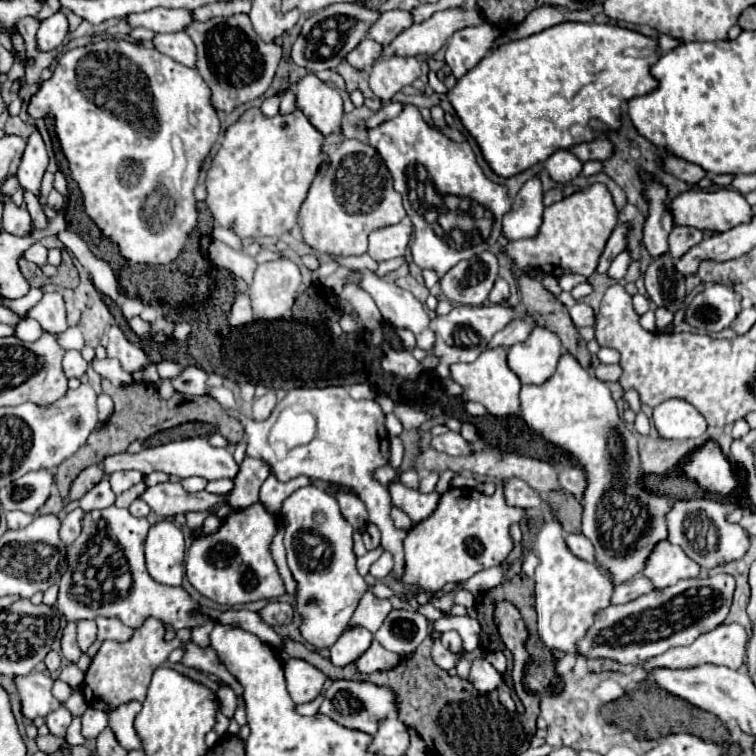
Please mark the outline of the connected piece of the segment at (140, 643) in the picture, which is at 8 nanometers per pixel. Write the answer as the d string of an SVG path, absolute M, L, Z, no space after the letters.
M147 618L147 622L143 622L143 626L139 626L139 630L135 630L127 642L103 642L85 674L83 696L87 704L109 712L131 700L143 702L153 672L167 660L171 650L176 648L185 650L185 644L179 638L165 642L163 634L165 634L163 624L157 618Z

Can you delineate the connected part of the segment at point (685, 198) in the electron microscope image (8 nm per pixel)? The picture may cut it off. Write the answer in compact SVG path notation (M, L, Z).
M719 188L715 192L705 192L705 190L687 190L681 192L679 196L675 196L671 202L671 214L675 218L675 224L683 224L683 226L693 226L699 230L717 230L717 232L725 232L737 224L749 222L753 212L751 206L747 204L747 200L733 188Z

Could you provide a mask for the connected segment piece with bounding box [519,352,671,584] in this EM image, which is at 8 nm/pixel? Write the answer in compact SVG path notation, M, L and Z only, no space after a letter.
M563 352L557 370L547 382L521 388L521 418L545 440L573 454L587 470L589 486L583 504L583 534L595 546L599 564L609 572L613 584L623 584L637 576L653 546L667 538L665 512L669 500L645 492L639 486L641 464L637 440L629 426L619 418L617 404L605 386L587 372L575 356Z

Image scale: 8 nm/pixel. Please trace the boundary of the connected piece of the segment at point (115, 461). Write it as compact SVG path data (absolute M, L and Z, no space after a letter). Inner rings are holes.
M189 438L189 440L179 440L179 442L169 442L161 444L155 448L145 448L139 454L115 454L107 456L103 462L103 472L109 476L117 470L139 470L143 474L149 474L153 470L161 470L165 474L177 474L179 478L187 476L201 476L205 480L217 480L217 478L235 478L237 474L237 462L233 460L233 454L229 448L215 448L207 442L207 438Z

